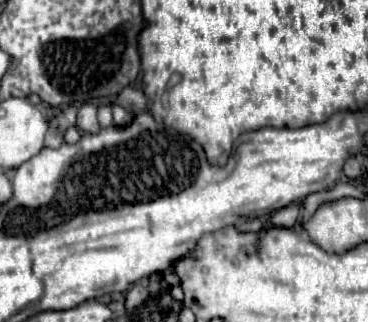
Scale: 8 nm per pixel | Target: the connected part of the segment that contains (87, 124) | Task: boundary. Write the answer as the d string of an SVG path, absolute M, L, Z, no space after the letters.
M83 104L77 112L77 128L89 134L95 134L99 130L97 122L97 108L93 104Z

